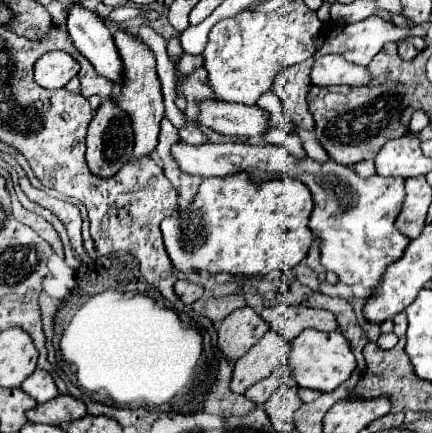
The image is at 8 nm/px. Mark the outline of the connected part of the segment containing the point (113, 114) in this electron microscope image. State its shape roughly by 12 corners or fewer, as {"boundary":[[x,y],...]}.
{"boundary":[[101,102],[87,130],[87,164],[113,176],[133,158],[127,112]]}

